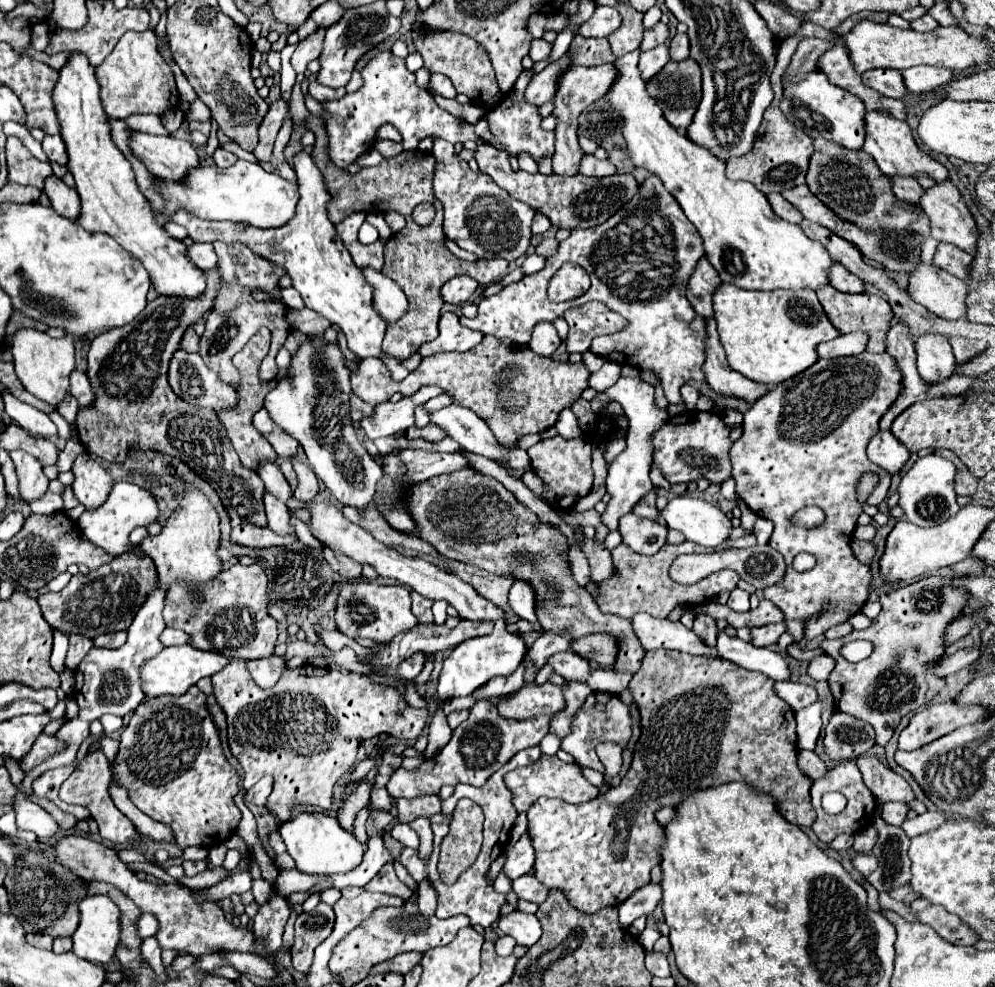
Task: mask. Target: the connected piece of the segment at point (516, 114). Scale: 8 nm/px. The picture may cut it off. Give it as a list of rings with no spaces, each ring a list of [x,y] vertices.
[[[524,71],[518,81],[514,83],[514,87],[500,99],[498,105],[494,105],[484,119],[480,119],[474,127],[476,127],[476,135],[482,141],[488,141],[490,145],[494,145],[496,149],[502,149],[510,155],[520,155],[522,151],[528,153],[536,163],[540,163],[542,157],[552,157],[554,155],[554,131],[544,131],[540,127],[540,113],[538,107],[526,103],[524,99],[524,91],[530,83],[530,79],[534,77],[532,71]]]

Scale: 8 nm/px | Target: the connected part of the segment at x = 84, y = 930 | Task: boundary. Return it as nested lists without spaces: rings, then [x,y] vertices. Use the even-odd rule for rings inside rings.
[[[90,895],[80,903],[80,915],[82,915],[80,925],[76,933],[72,935],[74,939],[72,953],[96,965],[110,963],[120,945],[120,909],[118,905],[108,895]]]

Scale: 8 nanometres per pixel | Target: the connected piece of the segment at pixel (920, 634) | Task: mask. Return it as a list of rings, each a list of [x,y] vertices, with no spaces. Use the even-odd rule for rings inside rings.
[[[932,575],[880,595],[882,611],[876,619],[872,619],[868,629],[852,631],[838,641],[824,639],[820,649],[836,661],[828,677],[828,689],[834,697],[836,709],[870,723],[876,731],[876,743],[886,745],[906,713],[926,705],[946,687],[944,677],[928,675],[926,669],[944,657],[944,633],[948,625],[962,613],[966,601],[966,587],[944,583],[944,577]],[[854,639],[868,639],[874,645],[874,651],[864,661],[848,663],[838,651],[844,643]]]

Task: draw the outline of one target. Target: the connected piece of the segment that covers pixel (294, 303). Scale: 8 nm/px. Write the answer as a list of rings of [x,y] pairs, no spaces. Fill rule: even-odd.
[[[294,287],[280,289],[280,295],[282,295],[282,301],[284,301],[290,309],[302,309],[302,307],[304,307],[304,301],[302,301],[302,297],[298,295],[298,291],[296,291]]]

